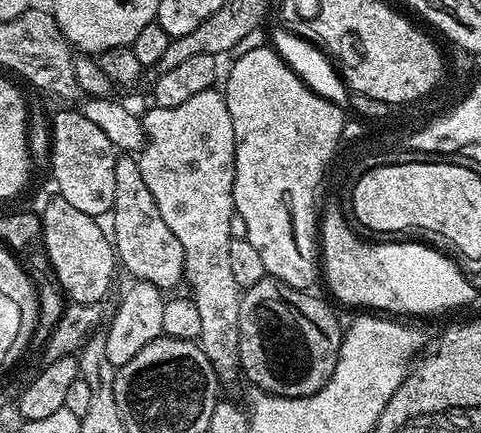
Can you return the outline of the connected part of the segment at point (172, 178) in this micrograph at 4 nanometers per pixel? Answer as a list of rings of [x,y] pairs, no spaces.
[[[216,88],[202,90],[189,97],[182,105],[171,107],[152,106],[142,116],[146,144],[138,154],[139,168],[145,185],[153,193],[154,201],[161,210],[161,217],[183,247],[184,282],[193,292],[191,297],[200,310],[201,333],[197,340],[202,351],[210,359],[216,378],[222,386],[233,384],[241,368],[239,366],[240,345],[240,301],[242,290],[234,280],[230,268],[229,220],[234,214],[235,198],[235,134],[232,117],[229,115],[226,96]]]

